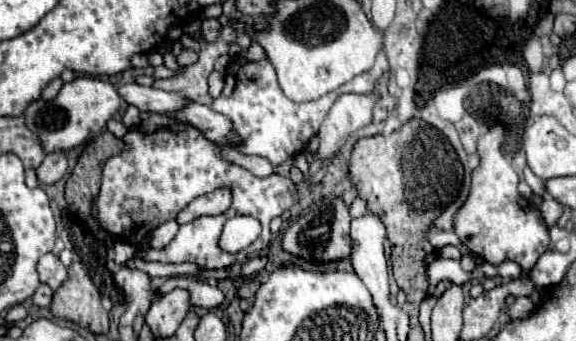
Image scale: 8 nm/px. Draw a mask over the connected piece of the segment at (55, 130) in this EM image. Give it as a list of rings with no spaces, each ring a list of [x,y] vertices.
[[[77,77],[71,83],[65,83],[59,95],[51,101],[33,101],[25,109],[25,121],[33,131],[41,135],[41,143],[45,143],[45,153],[73,149],[85,141],[93,141],[107,121],[119,111],[121,95],[111,81],[101,81],[95,77]]]

